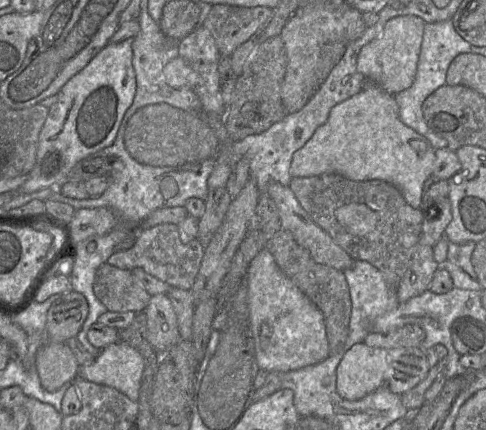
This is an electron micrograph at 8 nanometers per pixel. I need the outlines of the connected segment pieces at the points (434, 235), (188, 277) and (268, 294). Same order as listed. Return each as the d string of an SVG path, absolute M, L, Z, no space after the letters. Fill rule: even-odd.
M449 197L436 198L433 204L428 205L424 212L422 223L421 242L432 248L443 237L445 229L452 219L451 204ZM430 207L437 208L436 216L430 217Z
M165 223L155 227L138 227L138 239L134 247L126 251L116 251L107 263L129 271L141 268L172 287L191 290L200 269L204 251L205 247L197 238L189 243L182 243L178 225Z
M267 248L262 249L250 262L246 281L249 325L260 370L289 372L327 359L329 344L321 311L284 275Z

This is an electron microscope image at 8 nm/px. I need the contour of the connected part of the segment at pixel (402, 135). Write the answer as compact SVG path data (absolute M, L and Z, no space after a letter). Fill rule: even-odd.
M370 87L331 109L327 122L293 154L290 176L336 173L353 181L383 180L394 185L407 203L418 209L423 185L433 172L435 150L423 135L401 121L395 95Z

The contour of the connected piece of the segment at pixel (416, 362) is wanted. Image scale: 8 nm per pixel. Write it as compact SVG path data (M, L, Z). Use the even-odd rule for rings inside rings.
M356 343L343 356L337 367L336 390L346 400L356 401L380 387L402 395L418 385L428 375L430 366L420 348L373 348Z

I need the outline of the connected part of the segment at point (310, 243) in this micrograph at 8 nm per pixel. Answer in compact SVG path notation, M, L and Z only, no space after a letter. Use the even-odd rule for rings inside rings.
M272 181L267 188L267 192L278 208L281 228L289 231L293 235L295 241L309 251L315 262L341 271L345 271L353 266L355 260L338 246L326 231L311 219L302 208L289 186L283 186L279 182Z

